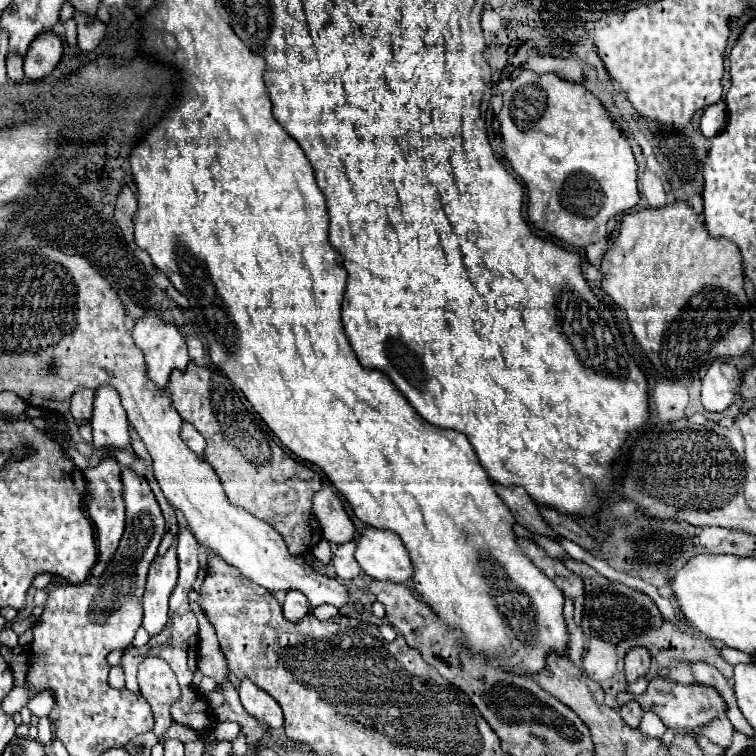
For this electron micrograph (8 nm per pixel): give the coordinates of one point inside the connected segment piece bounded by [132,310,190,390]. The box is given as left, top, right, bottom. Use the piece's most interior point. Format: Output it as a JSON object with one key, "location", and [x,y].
{"location":[164,349]}

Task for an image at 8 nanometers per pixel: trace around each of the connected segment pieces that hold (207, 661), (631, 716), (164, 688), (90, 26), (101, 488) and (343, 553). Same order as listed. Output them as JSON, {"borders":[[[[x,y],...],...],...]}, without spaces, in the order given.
{"borders":[[[[208,564],[202,566],[198,580],[196,580],[194,588],[190,590],[190,606],[192,606],[192,610],[196,612],[196,618],[198,618],[198,638],[200,638],[196,660],[198,660],[198,670],[204,676],[212,676],[216,680],[216,684],[222,684],[222,680],[228,676],[228,664],[226,664],[224,654],[218,646],[214,628],[200,608],[200,590],[202,590],[202,582],[204,582],[206,576],[208,576]]],[[[630,700],[630,702],[626,702],[624,706],[620,706],[620,716],[622,716],[622,720],[624,720],[630,728],[638,728],[640,718],[642,718],[642,708],[640,708],[638,702]]],[[[146,656],[138,668],[138,684],[142,698],[150,704],[154,714],[152,732],[160,738],[172,724],[170,704],[178,700],[180,688],[174,672],[158,656]]],[[[74,14],[78,24],[78,46],[82,52],[92,52],[104,38],[104,24],[96,18]]],[[[106,454],[102,456],[100,464],[94,468],[86,468],[84,478],[88,482],[88,498],[86,498],[86,506],[88,506],[88,514],[90,520],[96,526],[96,536],[98,536],[98,562],[92,568],[94,576],[100,576],[106,566],[110,564],[120,538],[124,534],[124,500],[122,500],[122,482],[120,482],[120,466],[114,460],[114,456]]],[[[344,542],[338,546],[338,550],[334,552],[332,564],[336,568],[336,574],[344,580],[352,580],[356,576],[360,576],[360,568],[358,562],[354,558],[354,550],[356,550],[356,542]]]]}

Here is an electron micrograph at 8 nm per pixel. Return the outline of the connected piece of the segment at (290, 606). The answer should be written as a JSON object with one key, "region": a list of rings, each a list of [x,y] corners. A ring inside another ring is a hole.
{"region":[[[288,590],[286,598],[284,598],[284,604],[282,604],[282,610],[284,610],[286,620],[300,622],[308,614],[308,600],[302,592]]]}

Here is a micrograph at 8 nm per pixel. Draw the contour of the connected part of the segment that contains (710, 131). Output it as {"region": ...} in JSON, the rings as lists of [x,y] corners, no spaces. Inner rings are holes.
{"region":[[[718,102],[718,104],[708,106],[708,108],[704,110],[702,122],[700,122],[702,134],[704,134],[706,138],[712,138],[712,136],[716,136],[724,126],[726,126],[726,106],[724,106],[724,102]]]}

